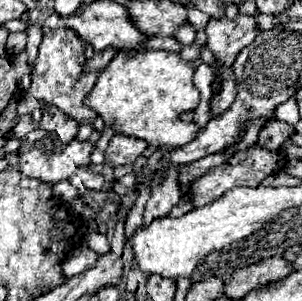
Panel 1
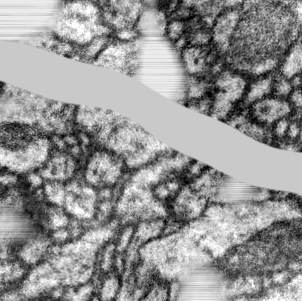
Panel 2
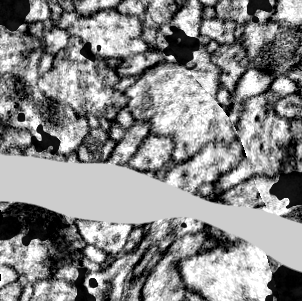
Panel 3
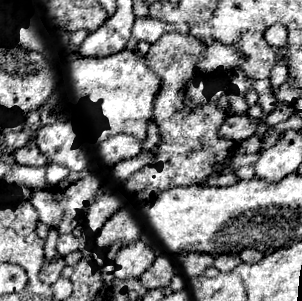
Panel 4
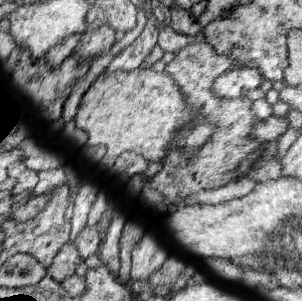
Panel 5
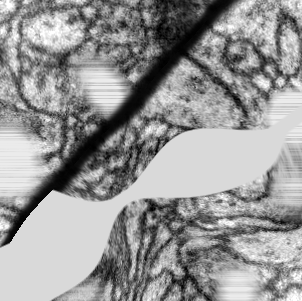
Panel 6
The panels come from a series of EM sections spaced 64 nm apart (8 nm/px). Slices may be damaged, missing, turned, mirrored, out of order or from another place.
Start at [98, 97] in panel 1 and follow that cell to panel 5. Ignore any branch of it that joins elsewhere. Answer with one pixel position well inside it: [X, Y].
[135, 113]

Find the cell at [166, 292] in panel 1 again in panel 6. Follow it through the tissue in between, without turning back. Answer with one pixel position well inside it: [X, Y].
[151, 296]

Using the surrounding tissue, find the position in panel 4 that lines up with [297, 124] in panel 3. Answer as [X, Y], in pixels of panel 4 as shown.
[235, 145]

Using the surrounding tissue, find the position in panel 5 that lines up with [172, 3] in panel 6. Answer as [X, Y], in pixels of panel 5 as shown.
[160, 0]

